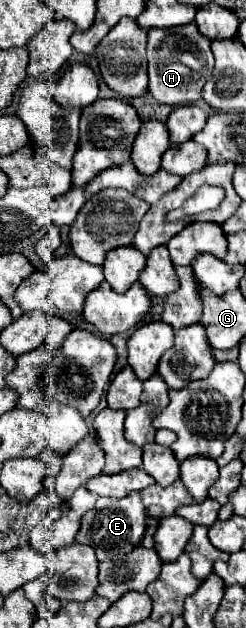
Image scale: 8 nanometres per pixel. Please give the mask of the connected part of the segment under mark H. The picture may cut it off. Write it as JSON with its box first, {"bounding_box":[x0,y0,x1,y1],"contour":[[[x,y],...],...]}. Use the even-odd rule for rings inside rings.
{"bounding_box":[148,23,214,105],"contour":[[[194,23],[174,29],[150,29],[148,31],[148,77],[150,93],[158,103],[166,105],[190,105],[202,99],[202,87],[212,77],[214,57],[210,51],[210,39],[202,37]]]}

